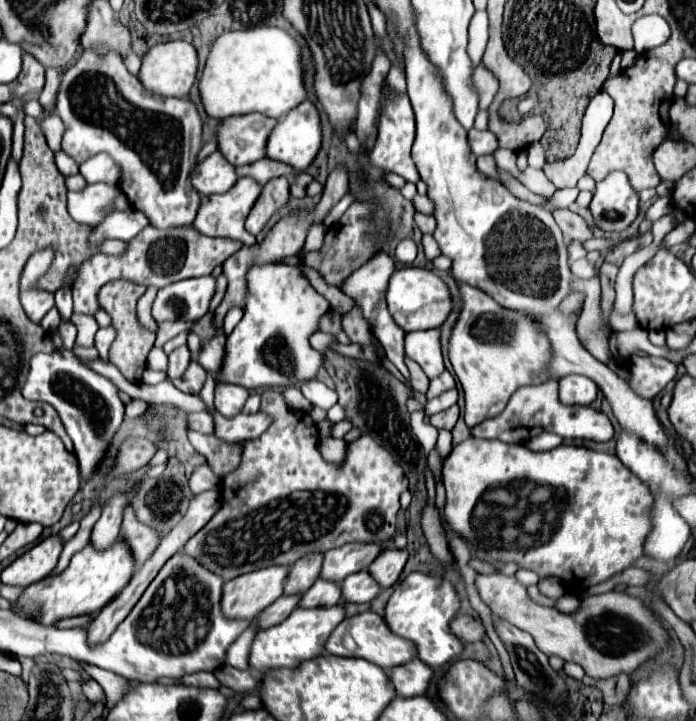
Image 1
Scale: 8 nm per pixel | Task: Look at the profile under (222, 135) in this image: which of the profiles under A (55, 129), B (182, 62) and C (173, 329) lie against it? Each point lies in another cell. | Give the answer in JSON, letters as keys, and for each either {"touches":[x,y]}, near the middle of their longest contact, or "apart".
{"A":"apart","B":"apart","C":"apart"}

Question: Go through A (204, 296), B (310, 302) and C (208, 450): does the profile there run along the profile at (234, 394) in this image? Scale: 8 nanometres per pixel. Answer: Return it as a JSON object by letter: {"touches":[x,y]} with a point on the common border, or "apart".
{"A":"apart","B":{"touches":[235,384]},"C":"apart"}

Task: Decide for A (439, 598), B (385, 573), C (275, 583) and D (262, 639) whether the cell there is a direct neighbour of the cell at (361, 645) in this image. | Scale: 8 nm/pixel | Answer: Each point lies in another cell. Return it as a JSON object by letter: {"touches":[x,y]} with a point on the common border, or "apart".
{"A":{"touches":[400,635]},"B":"apart","C":"apart","D":{"touches":[330,634]}}

